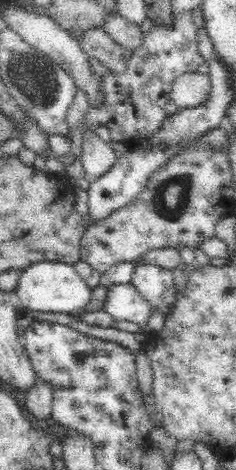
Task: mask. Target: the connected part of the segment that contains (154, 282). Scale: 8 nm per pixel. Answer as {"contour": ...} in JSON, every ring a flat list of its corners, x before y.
{"contour":[[135,262,131,283,136,291,153,307,164,315,171,312,177,300,173,271,155,264]]}

